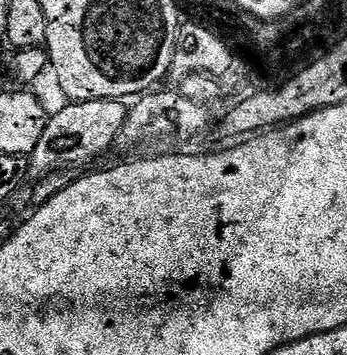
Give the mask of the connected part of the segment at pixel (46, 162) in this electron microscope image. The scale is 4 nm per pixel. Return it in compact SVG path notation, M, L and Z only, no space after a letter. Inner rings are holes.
M101 98L100 100L92 100L91 102L70 102L69 104L66 104L66 107L63 108L63 110L58 110L49 115L46 119L46 127L44 128L44 136L40 136L40 144L36 144L36 148L34 151L32 151L28 158L28 166L31 171L35 170L35 175L41 176L43 174L51 174L54 170L61 170L63 167L65 167L67 164L74 164L70 162L88 162L92 158L98 157L100 154L104 153L106 149L109 148L110 145L113 144L115 141L116 143L119 141L120 135L122 133L122 129L124 128L124 120L126 119L126 112L127 112L128 106L125 101L122 100L115 100L113 98Z

